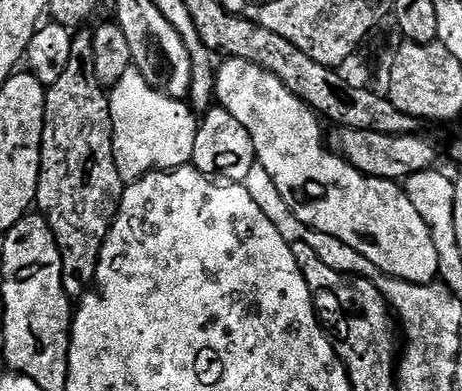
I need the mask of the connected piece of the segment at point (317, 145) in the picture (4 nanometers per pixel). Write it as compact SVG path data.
M229 57L222 64L215 74L214 100L222 109L229 111L229 115L233 115L233 119L237 119L237 123L241 123L245 131L249 131L256 162L265 167L265 171L269 171L269 179L273 179L277 191L281 191L281 199L285 199L293 215L297 215L297 219L301 219L301 223L309 228L325 235L333 235L333 239L341 239L345 247L353 247L353 251L357 251L388 277L413 284L428 285L434 282L439 276L439 269L433 235L417 207L410 202L406 188L393 181L365 175L349 164L334 148L326 149L323 146L324 122L320 115L293 91L289 91L289 87L285 87L285 83L277 79L277 75L245 59Z

